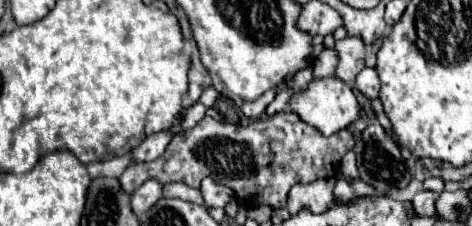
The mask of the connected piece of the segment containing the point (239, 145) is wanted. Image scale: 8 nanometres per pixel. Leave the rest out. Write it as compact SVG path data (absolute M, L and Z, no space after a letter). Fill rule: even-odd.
M279 112L271 118L251 122L249 126L239 126L239 124L223 124L211 116L205 116L193 130L185 130L177 134L163 156L159 156L155 162L139 162L131 164L121 176L119 184L125 194L133 194L145 180L159 180L163 186L169 182L183 182L191 188L199 188L201 180L205 176L215 178L217 182L223 182L225 186L231 186L231 190L237 194L237 198L245 206L259 206L259 204L269 204L271 208L285 208L287 204L287 192L293 184L297 182L313 182L317 178L331 178L339 170L341 158L353 148L355 138L349 130L341 130L329 138L325 138L317 128L309 126L303 122L295 112ZM173 158L177 158L179 168L173 172Z

